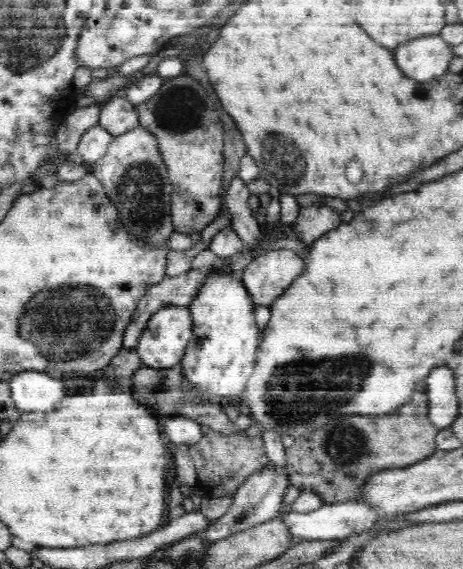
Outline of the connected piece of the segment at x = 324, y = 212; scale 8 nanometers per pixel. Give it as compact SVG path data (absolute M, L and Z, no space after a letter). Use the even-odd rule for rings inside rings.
M322 204L300 208L294 225L294 237L304 242L307 247L315 243L321 236L336 230L341 224L340 213Z

